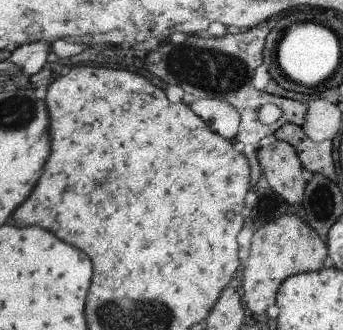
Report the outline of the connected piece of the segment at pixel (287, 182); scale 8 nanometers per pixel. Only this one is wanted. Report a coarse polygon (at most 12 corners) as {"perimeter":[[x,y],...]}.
{"perimeter":[[286,142],[256,156],[268,186],[288,204],[306,190],[302,164]]}

